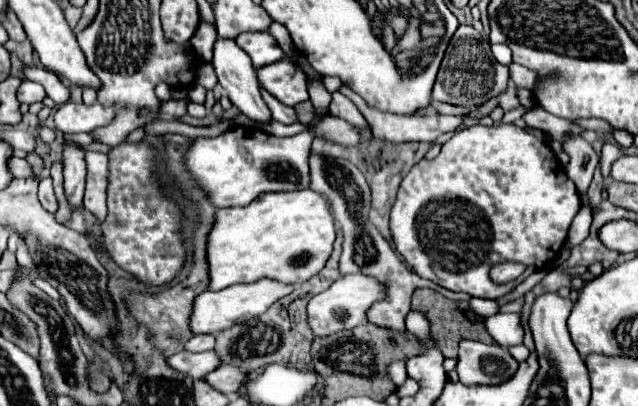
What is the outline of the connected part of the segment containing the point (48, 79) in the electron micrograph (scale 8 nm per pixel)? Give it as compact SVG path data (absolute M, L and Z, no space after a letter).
M23 65L23 75L25 75L25 79L29 79L29 81L41 83L41 85L45 87L47 95L49 95L57 105L63 105L63 103L69 101L71 93L69 93L69 89L61 83L61 79L59 79L57 73L49 71L49 69L45 69L45 67L35 67L35 65L29 67L29 65Z

